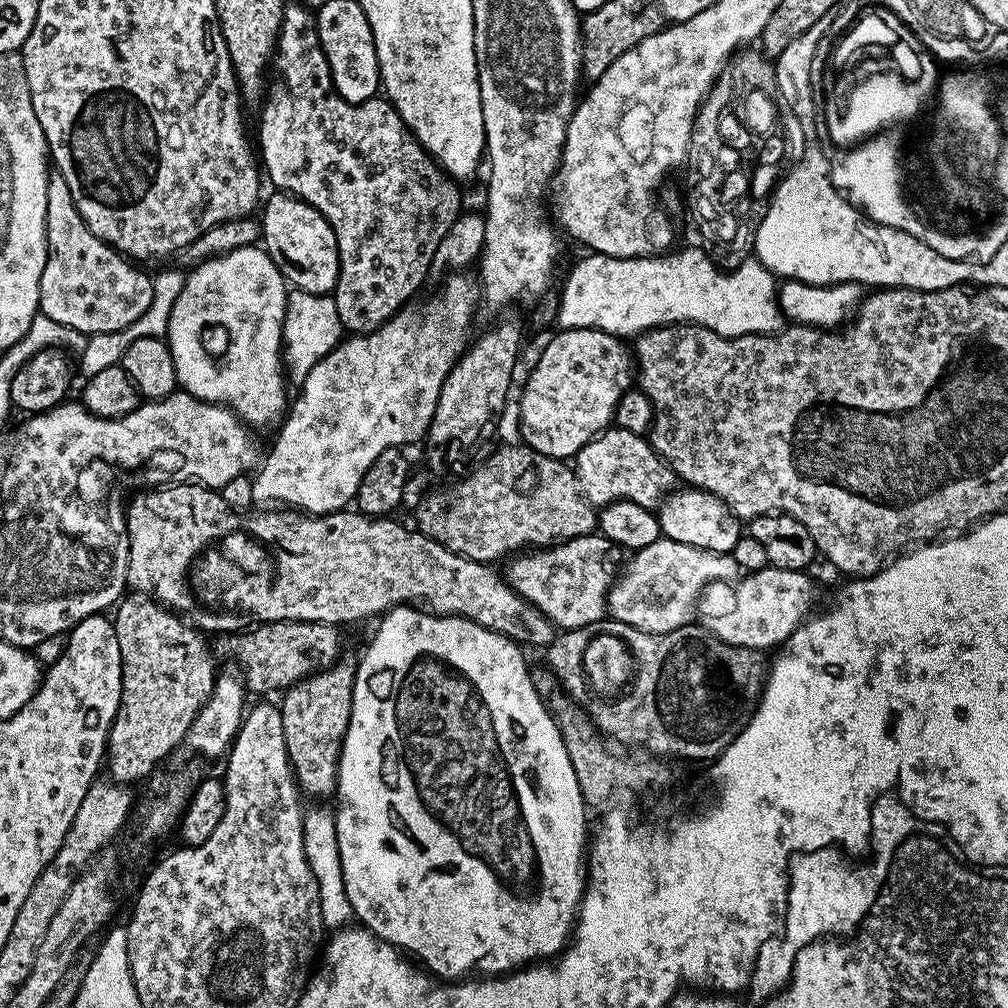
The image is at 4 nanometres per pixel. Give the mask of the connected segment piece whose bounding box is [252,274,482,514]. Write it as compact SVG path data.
M468 274L449 275L443 281L445 284L428 301L417 299L405 304L380 328L341 339L336 348L322 358L322 362L309 370L304 383L299 385L296 401L293 404L291 401L279 425L280 437L273 442L268 457L265 460L263 457L252 480L253 498L257 505L268 506L271 500L277 500L280 503L277 505L305 514L347 509L355 501L366 470L382 450L412 444L415 440L423 441L427 437L438 406L438 394L450 370L469 347L472 315L482 304L479 283L464 275Z

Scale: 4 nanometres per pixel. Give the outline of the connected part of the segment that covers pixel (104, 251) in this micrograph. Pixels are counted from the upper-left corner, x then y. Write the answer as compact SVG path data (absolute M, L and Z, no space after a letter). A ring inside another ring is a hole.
M59 174L48 178L46 226L48 253L40 283L40 312L43 316L91 337L100 332L121 331L145 314L151 304L153 277L135 268L131 259L125 258L88 229L72 200L66 178Z

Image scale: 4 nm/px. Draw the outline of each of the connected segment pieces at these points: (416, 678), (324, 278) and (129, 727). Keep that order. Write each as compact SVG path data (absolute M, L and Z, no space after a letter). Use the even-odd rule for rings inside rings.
M401 606L389 608L383 613L380 625L376 628L376 637L368 644L364 657L359 657L356 665L356 681L352 691L352 713L348 719L348 729L344 735L344 745L340 748L340 769L336 775L336 790L334 793L334 815L336 818L336 833L338 834L338 850L342 858L342 878L346 882L346 898L350 898L353 917L363 927L369 928L378 938L399 948L401 953L415 958L433 977L444 982L456 982L469 974L479 974L484 978L503 976L515 972L533 962L544 962L555 958L564 951L575 929L580 911L580 900L584 896L586 883L586 837L590 832L590 824L584 821L586 801L578 786L578 778L574 774L574 766L570 762L570 754L566 754L566 746L562 742L562 734L556 725L556 719L548 711L547 704L540 699L532 682L530 667L524 661L521 645L516 641L490 630L486 626L478 626L478 622L467 620L461 616L442 616L416 606Z
M272 194L263 201L262 247L275 262L285 281L293 289L301 288L310 294L326 296L336 291L340 259L338 242L330 222L314 206L298 196ZM268 200L268 201L267 201Z
M144 594L125 595L123 599L115 605L114 623L118 634L118 650L122 650L122 694L120 695L120 705L116 711L116 717L112 723L112 728L108 732L108 747L106 749L106 772L117 784L135 785L135 780L140 780L143 776L148 776L155 770L156 764L163 762L164 758L171 754L179 744L183 745L188 739L188 731L194 722L194 718L202 710L202 706L212 696L212 687L216 685L218 669L212 665L212 652L208 649L205 637L199 628L193 628L187 620L181 618L177 613L167 609L163 604L156 603L155 600Z

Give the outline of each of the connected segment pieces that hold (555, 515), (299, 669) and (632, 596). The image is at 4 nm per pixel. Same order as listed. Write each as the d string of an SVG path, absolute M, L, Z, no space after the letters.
M517 442L498 449L453 488L426 493L416 508L415 527L460 556L497 562L533 546L593 535L598 512L582 494L575 471L565 461L538 454Z
M279 620L273 624L257 624L239 634L229 635L225 639L228 641L225 642L224 648L240 663L240 668L244 671L242 680L249 693L272 692L275 688L287 690L315 672L325 672L340 659L340 632L341 629L334 624L323 624L313 620Z
M665 538L651 542L633 556L636 557L629 562L628 569L619 573L608 591L607 615L615 622L626 622L626 626L654 634L666 634L693 623L704 587L719 580L732 582L741 575L735 555L714 553Z

